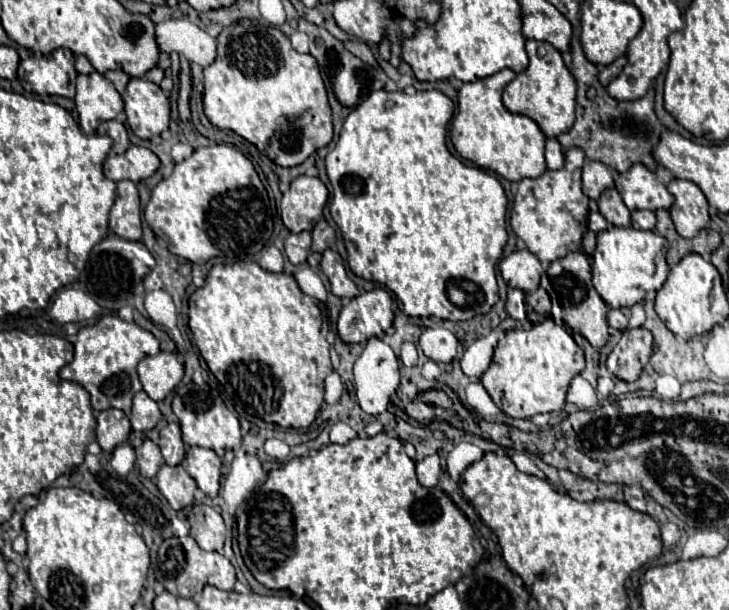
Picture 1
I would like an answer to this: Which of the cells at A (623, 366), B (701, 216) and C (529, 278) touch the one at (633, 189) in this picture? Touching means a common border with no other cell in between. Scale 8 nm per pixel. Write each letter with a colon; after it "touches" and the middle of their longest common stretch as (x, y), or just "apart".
A: apart
B: touches (672, 195)
C: apart

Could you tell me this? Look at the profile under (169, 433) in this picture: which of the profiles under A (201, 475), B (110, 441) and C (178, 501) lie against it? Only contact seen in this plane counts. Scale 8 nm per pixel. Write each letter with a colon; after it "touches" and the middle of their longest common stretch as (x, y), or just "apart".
A: touches (184, 454)
B: apart
C: touches (172, 465)

